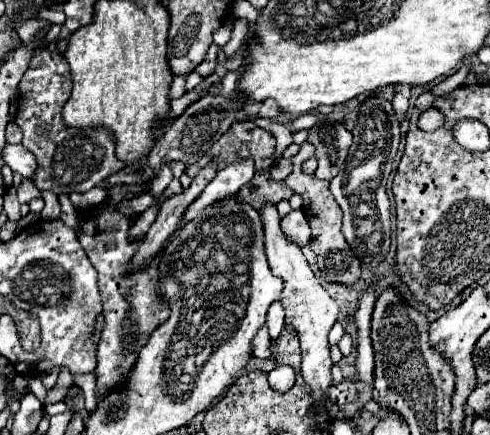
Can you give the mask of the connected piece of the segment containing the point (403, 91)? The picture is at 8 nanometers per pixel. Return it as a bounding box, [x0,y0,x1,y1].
[393,86,411,122]

